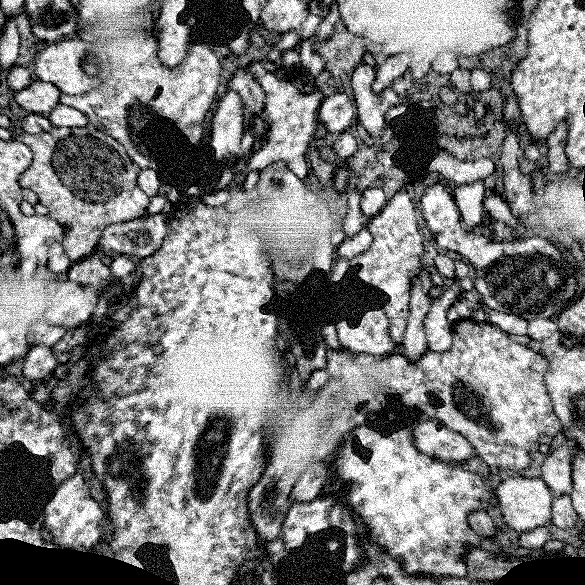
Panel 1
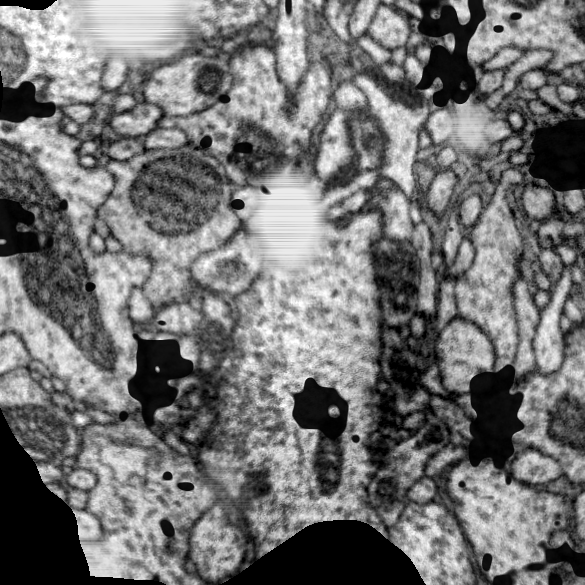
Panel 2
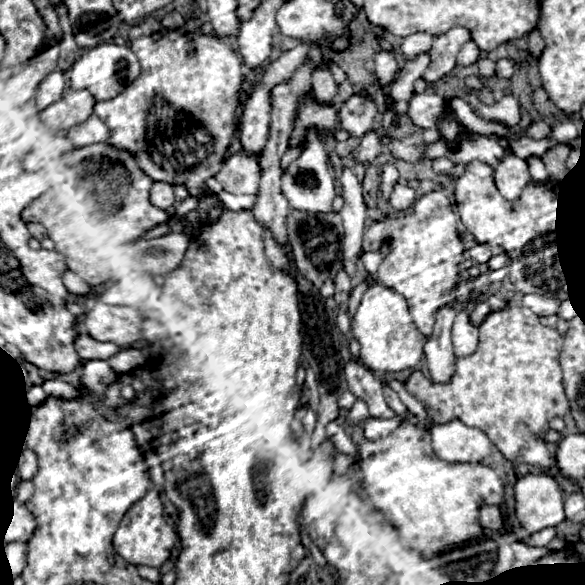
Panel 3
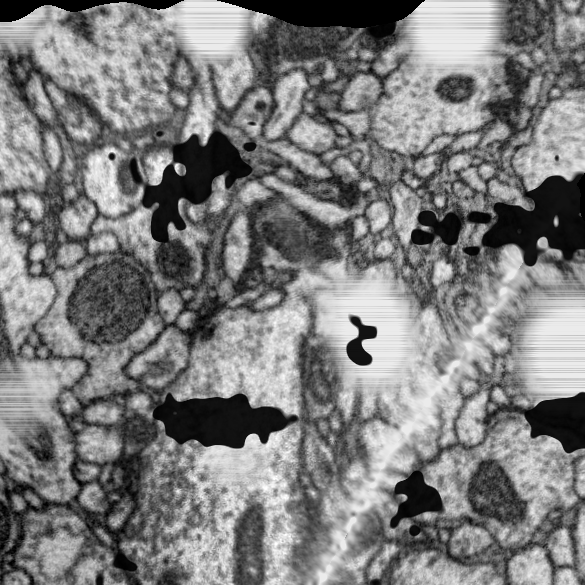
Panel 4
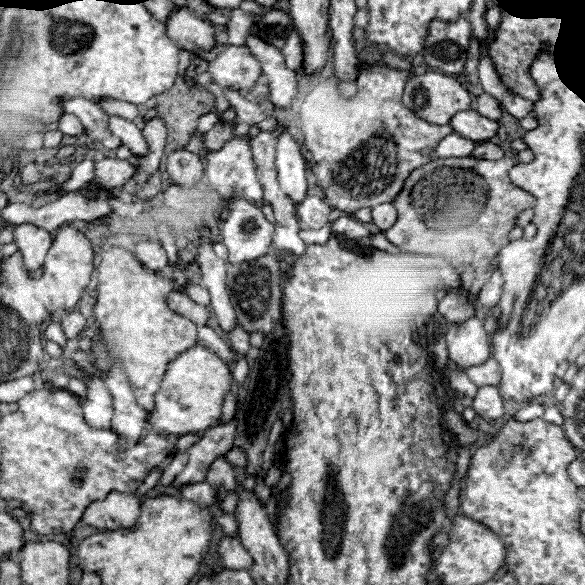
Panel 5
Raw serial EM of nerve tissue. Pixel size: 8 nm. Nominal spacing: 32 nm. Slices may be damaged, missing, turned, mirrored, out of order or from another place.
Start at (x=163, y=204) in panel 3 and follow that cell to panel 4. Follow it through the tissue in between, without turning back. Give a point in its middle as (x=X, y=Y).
(x=170, y=304)

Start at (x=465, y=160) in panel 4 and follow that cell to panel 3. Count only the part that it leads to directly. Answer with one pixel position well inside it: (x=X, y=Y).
(x=470, y=55)

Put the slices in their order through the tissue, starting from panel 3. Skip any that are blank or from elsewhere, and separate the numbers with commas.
3, 5, 1, 2, 4

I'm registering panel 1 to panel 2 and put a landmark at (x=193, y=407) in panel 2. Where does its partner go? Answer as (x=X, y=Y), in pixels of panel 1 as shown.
(x=71, y=361)

